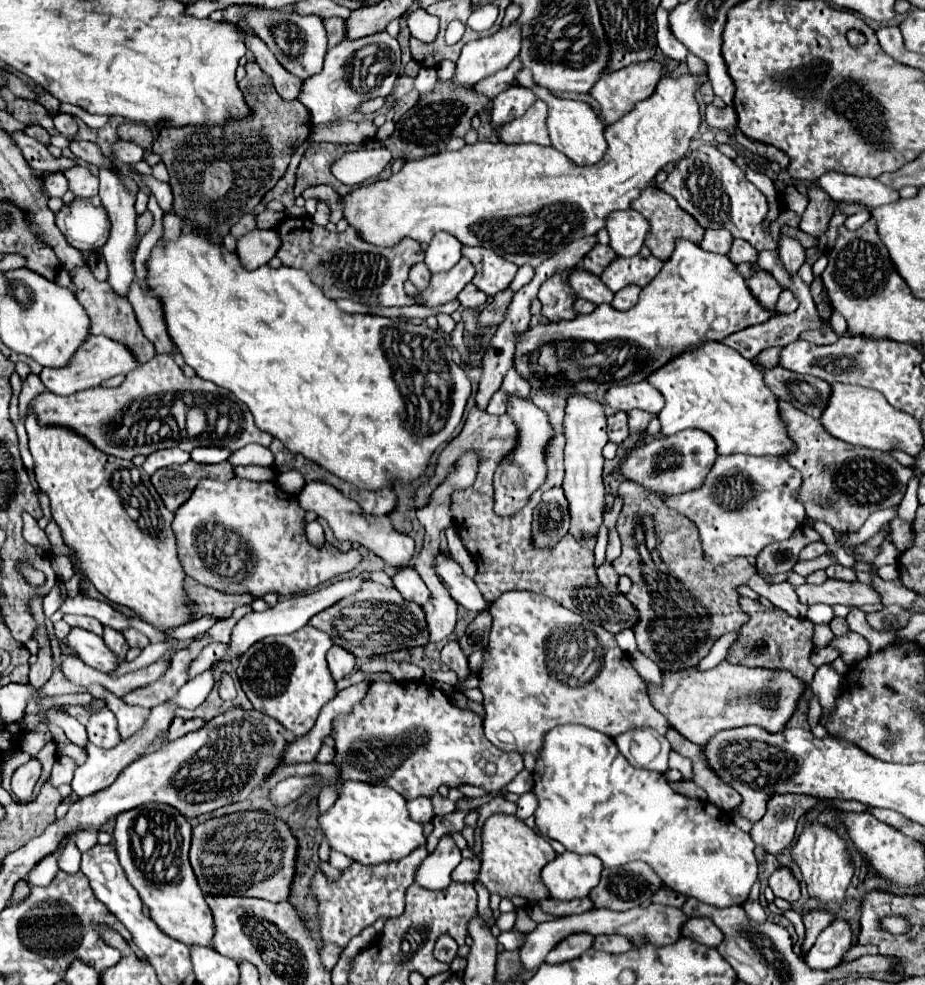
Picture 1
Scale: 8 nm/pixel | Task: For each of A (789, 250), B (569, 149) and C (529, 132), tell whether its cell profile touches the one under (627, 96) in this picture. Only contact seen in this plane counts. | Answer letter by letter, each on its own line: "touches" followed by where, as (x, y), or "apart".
A: apart
B: touches (601, 119)
C: apart

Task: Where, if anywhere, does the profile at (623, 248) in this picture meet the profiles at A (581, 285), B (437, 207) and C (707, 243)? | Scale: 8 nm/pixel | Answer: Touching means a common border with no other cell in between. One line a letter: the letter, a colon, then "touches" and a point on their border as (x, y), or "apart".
A: apart
B: touches (612, 212)
C: apart

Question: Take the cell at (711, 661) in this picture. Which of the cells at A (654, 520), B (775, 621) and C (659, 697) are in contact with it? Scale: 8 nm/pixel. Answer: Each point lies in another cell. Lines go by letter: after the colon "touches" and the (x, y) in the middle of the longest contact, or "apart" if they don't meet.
A: touches (714, 642)
B: touches (730, 645)
C: touches (708, 669)

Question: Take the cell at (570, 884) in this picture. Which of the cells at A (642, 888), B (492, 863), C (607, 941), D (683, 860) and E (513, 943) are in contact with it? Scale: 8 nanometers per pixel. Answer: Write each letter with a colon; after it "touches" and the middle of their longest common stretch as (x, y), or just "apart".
A: touches (596, 884)
B: touches (542, 880)
C: apart
D: touches (586, 854)
E: apart

